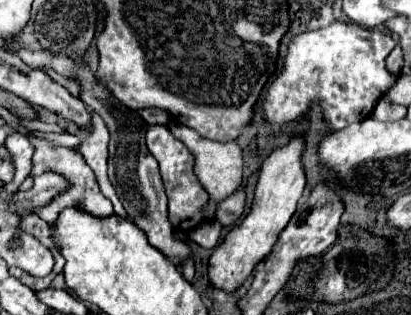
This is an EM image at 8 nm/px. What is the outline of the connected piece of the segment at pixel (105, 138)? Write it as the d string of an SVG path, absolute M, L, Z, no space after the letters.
M92 113L92 121L93 131L91 131L83 143L81 143L77 149L73 149L73 151L81 153L81 155L85 157L86 163L93 169L93 173L95 173L95 177L97 177L97 183L99 183L103 195L111 199L115 213L127 217L127 215L125 215L125 209L123 209L123 205L121 205L121 201L119 201L119 197L117 197L117 193L115 193L115 187L111 185L111 181L109 181L108 178L109 133L107 133L107 127L105 127L103 119L101 119L97 113Z

